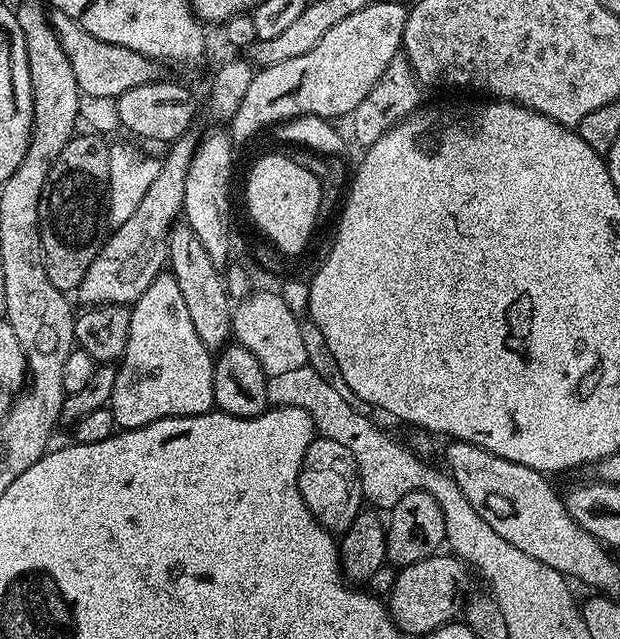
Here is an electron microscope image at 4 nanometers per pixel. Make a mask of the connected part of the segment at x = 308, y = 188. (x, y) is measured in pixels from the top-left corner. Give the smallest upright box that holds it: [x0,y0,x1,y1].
[246,155,322,255]

